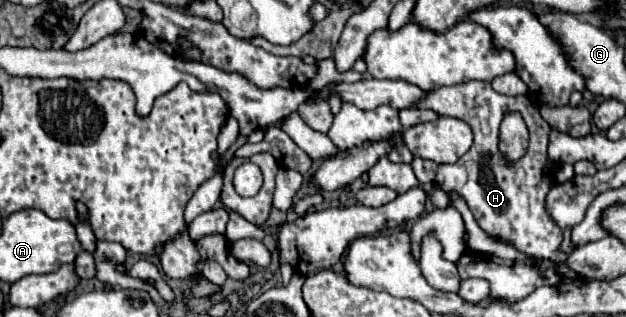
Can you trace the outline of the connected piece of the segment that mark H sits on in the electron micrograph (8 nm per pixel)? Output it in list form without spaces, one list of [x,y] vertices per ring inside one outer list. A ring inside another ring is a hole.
[[[468,81],[464,85],[452,85],[452,87],[440,87],[434,91],[428,91],[420,101],[412,105],[414,109],[432,109],[438,115],[448,115],[466,121],[472,131],[474,131],[474,145],[470,151],[458,159],[452,165],[440,165],[438,175],[436,175],[436,185],[444,189],[448,195],[458,193],[470,207],[476,223],[492,237],[498,241],[504,241],[518,249],[520,253],[532,257],[532,259],[546,259],[552,263],[562,263],[568,259],[568,253],[560,251],[562,245],[562,229],[556,225],[556,221],[550,217],[546,209],[546,195],[554,187],[556,181],[556,167],[548,157],[548,135],[550,135],[550,125],[540,117],[538,107],[528,99],[528,97],[508,97],[500,95],[492,89],[490,83],[484,81]],[[506,113],[520,113],[522,119],[526,121],[526,127],[530,131],[530,143],[526,153],[518,161],[506,161],[504,155],[500,155],[498,143],[500,143],[500,123]]]

